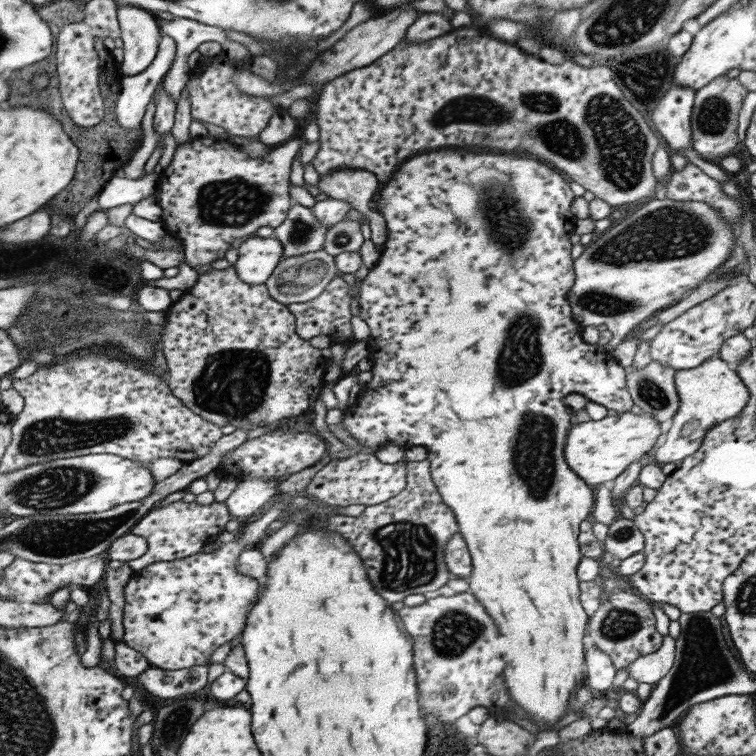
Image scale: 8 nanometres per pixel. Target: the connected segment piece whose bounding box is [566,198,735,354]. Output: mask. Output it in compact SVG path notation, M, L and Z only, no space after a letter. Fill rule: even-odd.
M652 199L631 215L622 216L620 221L605 230L605 233L594 237L583 247L581 255L572 260L574 282L566 295L573 322L582 327L605 324L613 336L607 344L601 346L603 352L608 354L612 353L619 341L631 335L639 323L649 319L655 312L681 301L695 290L719 264L726 262L729 252L735 246L730 224L723 223L715 210L703 202Z

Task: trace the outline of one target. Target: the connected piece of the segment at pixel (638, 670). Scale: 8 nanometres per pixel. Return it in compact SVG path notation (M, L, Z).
M669 635L663 636L661 646L655 652L639 656L628 664L627 677L636 680L637 684L640 682L650 685L657 683L671 668L674 661L674 644L675 639Z

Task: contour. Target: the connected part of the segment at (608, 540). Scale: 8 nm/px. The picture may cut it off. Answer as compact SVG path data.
M616 517L608 526L607 535L601 543L603 552L609 552L617 560L623 560L642 550L644 538L633 521Z

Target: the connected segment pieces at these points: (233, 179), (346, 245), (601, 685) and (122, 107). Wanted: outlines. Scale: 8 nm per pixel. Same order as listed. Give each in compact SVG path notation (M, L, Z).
M202 136L177 145L169 165L159 174L156 202L161 209L160 221L167 235L181 241L184 262L197 274L207 274L210 264L224 258L224 253L238 240L248 238L259 228L275 229L285 221L289 210L289 170L303 140L293 138L279 144L259 158L249 157L236 146L219 137Z
M343 219L326 231L322 250L337 257L341 252L358 252L363 241L360 222Z
M592 645L584 651L584 664L583 683L596 696L604 694L611 686L616 671L609 656Z
M161 35L151 64L139 74L121 78L121 90L115 99L114 113L116 121L125 132L140 126L147 104L151 102L164 74L169 70L173 57L174 40L167 35Z

